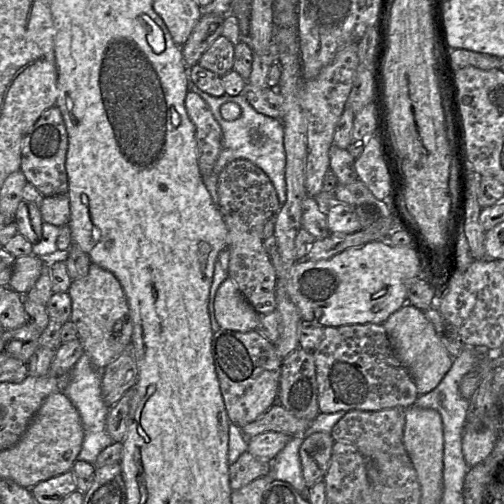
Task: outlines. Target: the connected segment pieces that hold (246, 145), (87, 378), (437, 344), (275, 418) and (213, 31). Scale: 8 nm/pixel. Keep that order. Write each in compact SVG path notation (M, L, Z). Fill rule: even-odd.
M188 77L188 91L197 93L210 107L214 118L222 131L222 145L218 159L210 175L204 177L204 184L212 194L213 203L219 205L218 177L221 171L230 162L237 159L246 159L258 166L271 180L277 192L280 205L286 201L285 166L286 154L284 149L284 127L280 120L257 112L247 101L245 94L231 96L228 94L215 97L197 88ZM225 103L235 103L240 107L237 119L226 120L222 117L220 108Z
M84 353L69 372L67 386L64 389L64 393L79 412L84 429L82 448L77 456L77 460L86 461L91 464L95 463L97 456L103 449L114 443L106 431L106 418L110 407L104 402L101 383L102 372L93 366L90 357Z
M405 303L382 325L397 358L411 374L418 394L426 394L436 388L457 356L451 356L447 352L424 312L410 303Z
M276 402L256 420L241 427L241 431L247 438L268 431L282 432L287 435L303 435L311 422L307 419L295 417Z
M213 13L202 14L188 40L181 46L183 61L187 69L198 64L205 50L222 35L224 18L223 15Z

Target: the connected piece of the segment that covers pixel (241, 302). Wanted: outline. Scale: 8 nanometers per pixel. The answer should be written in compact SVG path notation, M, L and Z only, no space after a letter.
M227 277L217 289L214 312L221 328L237 332L256 330L261 316L245 299L231 277Z

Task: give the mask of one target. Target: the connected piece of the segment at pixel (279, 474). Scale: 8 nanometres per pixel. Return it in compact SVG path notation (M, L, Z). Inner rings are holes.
M293 436L272 460L269 473L273 480L284 481L292 485L300 495L306 489L299 456L302 442L303 436Z

